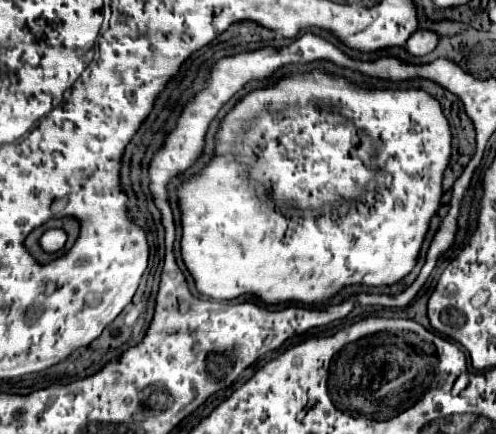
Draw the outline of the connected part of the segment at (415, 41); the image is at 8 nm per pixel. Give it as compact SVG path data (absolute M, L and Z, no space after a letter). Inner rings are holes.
M417 30L417 32L409 38L409 42L405 44L405 48L407 48L409 54L413 54L413 56L425 56L425 54L429 54L431 50L435 50L437 42L439 42L437 32L433 32L433 30Z

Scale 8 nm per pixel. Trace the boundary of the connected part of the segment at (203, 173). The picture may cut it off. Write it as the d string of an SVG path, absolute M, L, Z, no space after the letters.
M317 66L311 72L289 74L279 78L271 86L249 90L247 96L237 101L218 125L215 135L217 149L215 154L203 164L203 168L197 174L181 178L177 186L177 206L181 212L181 228L183 228L181 256L189 274L195 280L195 288L199 294L213 300L227 300L227 302L237 300L241 296L251 296L267 306L287 304L287 302L301 302L301 304L313 306L313 304L329 302L333 296L337 296L339 292L355 284L365 284L375 288L391 286L401 282L407 274L411 274L411 270L417 264L425 236L429 232L429 222L433 216L437 216L441 208L443 176L451 162L451 142L453 142L451 124L447 116L443 114L441 102L437 98L433 98L423 88L393 90L393 88L373 88L373 86L355 84L347 80L345 76L329 74L323 66Z

